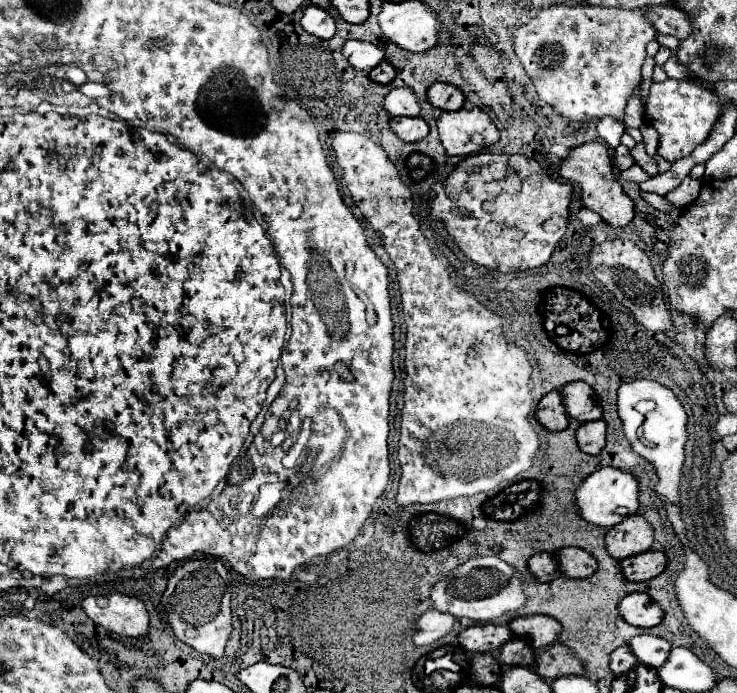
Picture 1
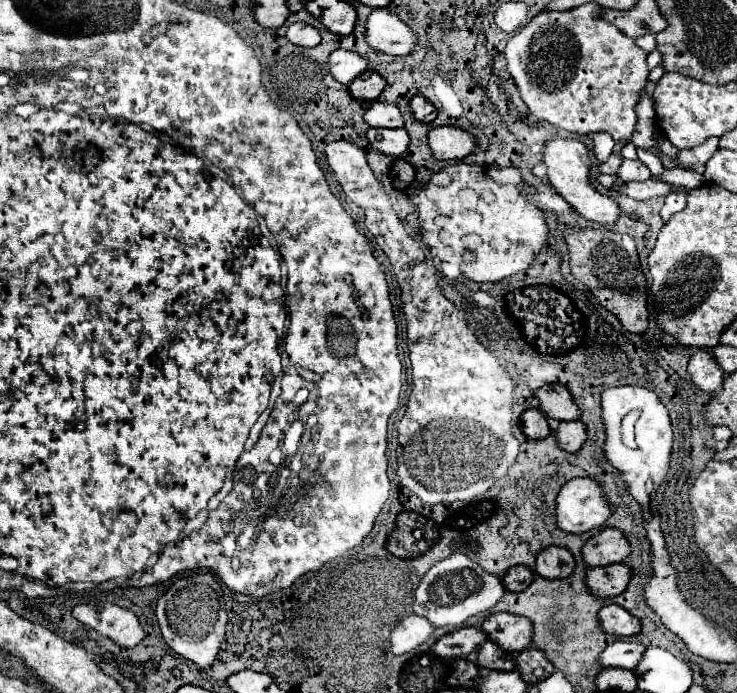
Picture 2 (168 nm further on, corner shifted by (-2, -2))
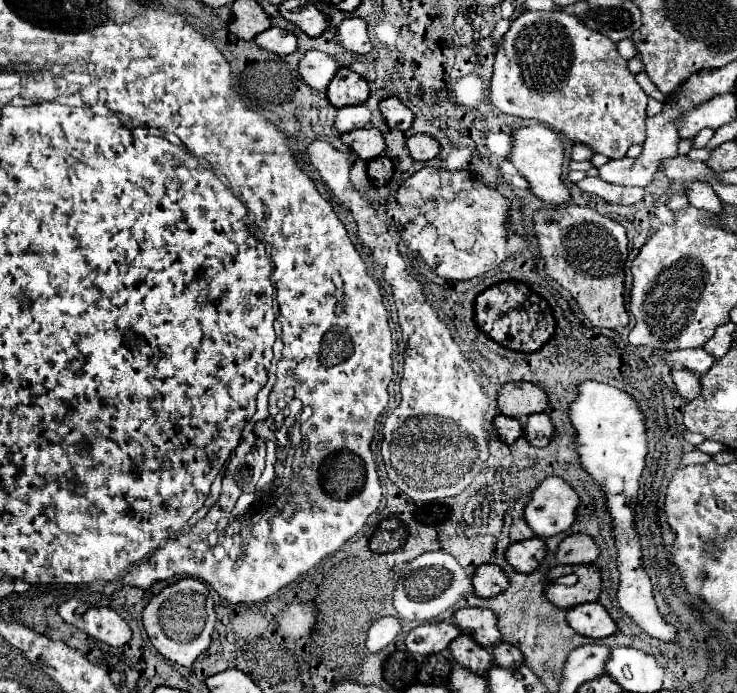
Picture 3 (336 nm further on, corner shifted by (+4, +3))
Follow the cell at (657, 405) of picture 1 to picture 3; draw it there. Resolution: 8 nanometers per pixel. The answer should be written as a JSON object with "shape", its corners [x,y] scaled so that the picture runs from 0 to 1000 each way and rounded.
{"shape":[[[792,550],[782,556],[782,576],[771,590],[771,602],[776,608],[776,616],[782,619],[782,654],[787,659],[787,671],[803,688],[806,700],[822,714],[822,734],[830,746],[830,775],[836,786],[836,815],[841,827],[836,853],[839,873],[858,893],[858,899],[882,919],[915,925],[915,905],[909,905],[893,885],[885,861],[885,841],[871,818],[868,775],[863,769],[858,737],[858,726],[866,716],[866,694],[874,677],[874,659],[879,651],[874,596],[852,567],[822,553]]]}

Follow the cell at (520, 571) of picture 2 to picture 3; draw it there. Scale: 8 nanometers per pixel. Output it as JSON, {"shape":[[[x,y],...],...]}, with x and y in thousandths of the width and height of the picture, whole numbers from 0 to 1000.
{"shape":[[[651,815],[640,830],[646,861],[670,861],[689,847],[689,833],[673,815]]]}

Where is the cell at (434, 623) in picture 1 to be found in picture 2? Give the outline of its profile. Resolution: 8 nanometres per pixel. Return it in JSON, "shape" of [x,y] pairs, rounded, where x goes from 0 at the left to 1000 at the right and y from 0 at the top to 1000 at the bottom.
{"shape":[[[559,886],[559,889],[548,892],[537,903],[537,909],[529,915],[532,941],[548,944],[548,941],[567,935],[570,929],[575,929],[586,918],[589,909],[592,909],[592,903],[583,903],[583,898],[578,898],[578,892],[573,892],[573,889]]]}

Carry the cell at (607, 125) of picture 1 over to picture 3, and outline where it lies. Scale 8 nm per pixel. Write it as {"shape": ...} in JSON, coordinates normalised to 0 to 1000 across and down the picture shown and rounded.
{"shape":[[[782,206],[782,209],[776,212],[776,221],[773,221],[773,227],[776,227],[779,232],[801,232],[803,224],[806,224],[806,221],[803,221],[795,209],[790,209],[790,206]]]}

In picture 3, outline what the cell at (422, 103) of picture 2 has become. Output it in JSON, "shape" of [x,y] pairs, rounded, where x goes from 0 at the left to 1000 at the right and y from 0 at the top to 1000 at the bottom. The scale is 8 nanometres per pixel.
{"shape":[[[526,140],[526,143],[516,146],[513,154],[516,154],[516,163],[518,163],[518,169],[529,186],[551,189],[562,175],[559,160],[551,152],[545,152],[543,143],[537,143],[537,140]]]}

